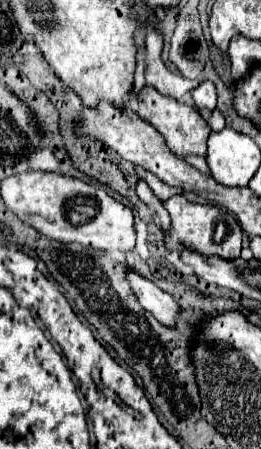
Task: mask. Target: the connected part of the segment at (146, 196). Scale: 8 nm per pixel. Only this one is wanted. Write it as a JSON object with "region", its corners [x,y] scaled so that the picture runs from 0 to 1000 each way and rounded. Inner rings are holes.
{"region":[[[536,401],[529,405],[529,414],[521,414],[521,432],[529,432],[529,441],[605,481],[605,490],[613,490],[613,503],[621,503],[621,517],[644,517],[651,512],[651,481],[644,481],[644,472],[628,468],[628,459],[621,459],[621,450],[598,441],[598,432],[582,428],[582,419],[552,405],[552,401]]]}

